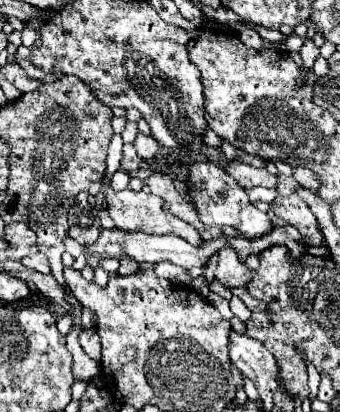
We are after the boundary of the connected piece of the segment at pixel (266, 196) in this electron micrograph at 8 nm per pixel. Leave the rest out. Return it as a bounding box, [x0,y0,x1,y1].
[248,188,276,212]

